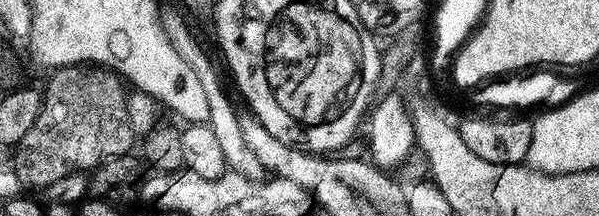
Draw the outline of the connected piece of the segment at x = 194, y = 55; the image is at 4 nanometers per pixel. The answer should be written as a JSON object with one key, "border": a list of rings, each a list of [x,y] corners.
{"border":[[[166,18],[164,20],[164,29],[170,41],[174,45],[182,59],[183,63],[188,64],[189,69],[197,75],[201,87],[204,88],[205,99],[209,101],[210,115],[207,124],[217,137],[219,150],[222,153],[224,166],[232,173],[244,175],[250,181],[260,181],[266,174],[266,169],[258,159],[257,155],[250,150],[248,143],[245,141],[244,132],[241,131],[241,119],[236,115],[235,109],[223,89],[221,77],[217,71],[214,61],[209,57],[206,49],[199,43],[193,35],[190,27],[183,21],[173,21]]]}

